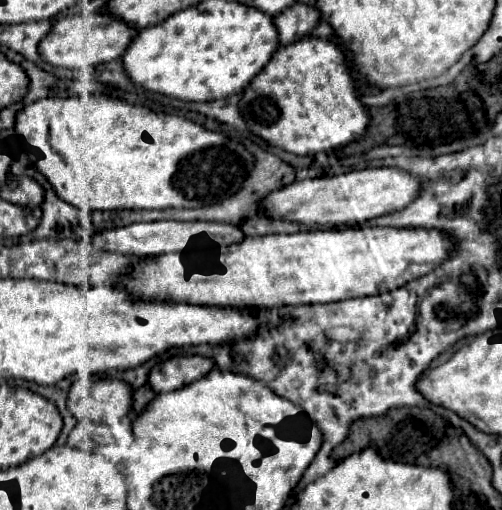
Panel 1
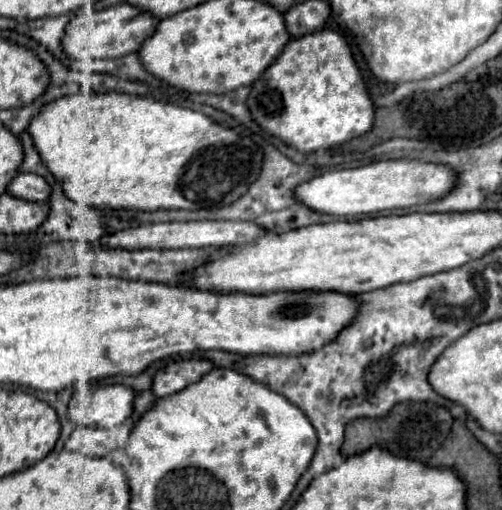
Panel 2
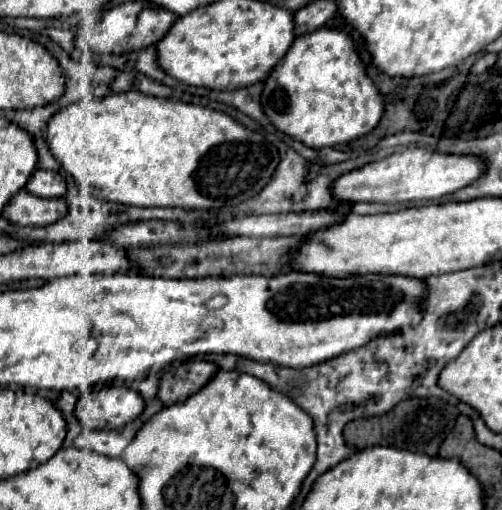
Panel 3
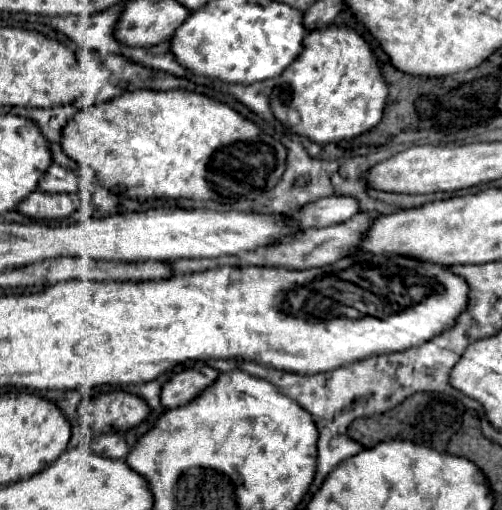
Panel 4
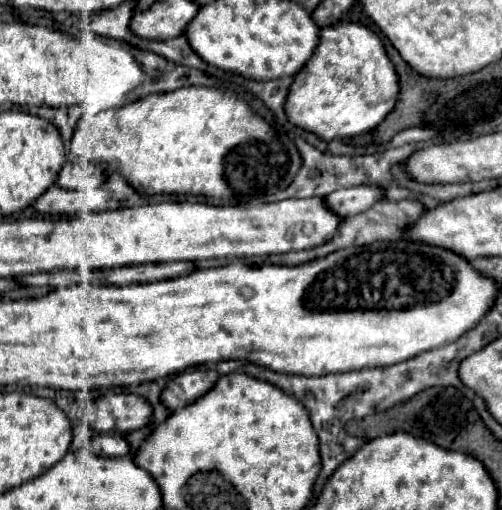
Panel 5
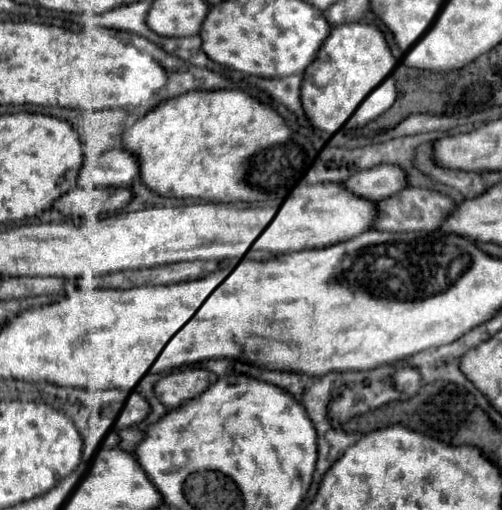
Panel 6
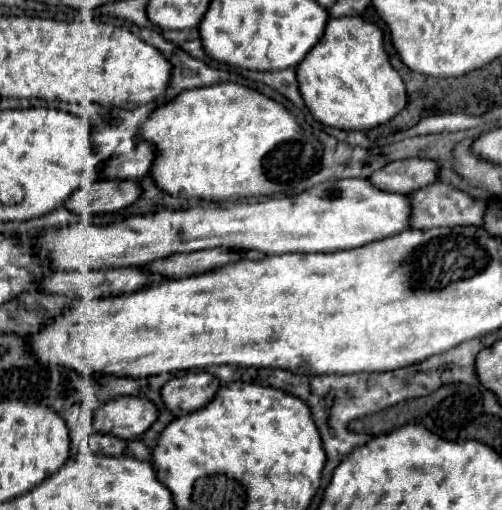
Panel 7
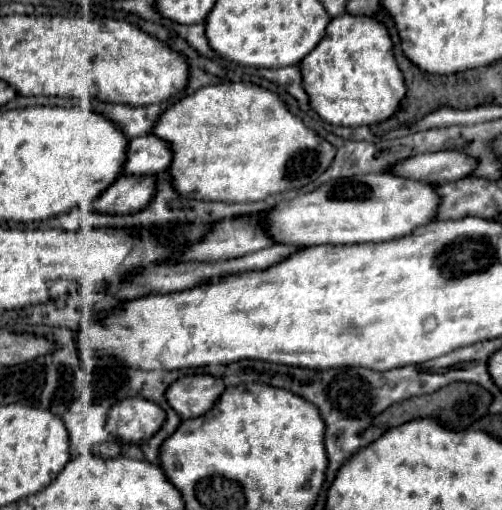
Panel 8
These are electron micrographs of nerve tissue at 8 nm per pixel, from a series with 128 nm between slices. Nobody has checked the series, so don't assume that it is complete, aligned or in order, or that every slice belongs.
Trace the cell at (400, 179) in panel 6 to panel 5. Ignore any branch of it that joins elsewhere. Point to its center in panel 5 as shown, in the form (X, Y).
(346, 203)

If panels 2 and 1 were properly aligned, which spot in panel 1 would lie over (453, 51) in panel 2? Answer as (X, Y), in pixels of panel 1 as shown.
(452, 50)

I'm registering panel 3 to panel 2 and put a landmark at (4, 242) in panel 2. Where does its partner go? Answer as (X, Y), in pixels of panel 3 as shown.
(7, 242)

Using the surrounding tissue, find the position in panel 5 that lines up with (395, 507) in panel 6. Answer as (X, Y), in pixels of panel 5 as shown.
(398, 509)

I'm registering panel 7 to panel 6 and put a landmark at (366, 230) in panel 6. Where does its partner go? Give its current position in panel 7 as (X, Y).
(371, 234)

